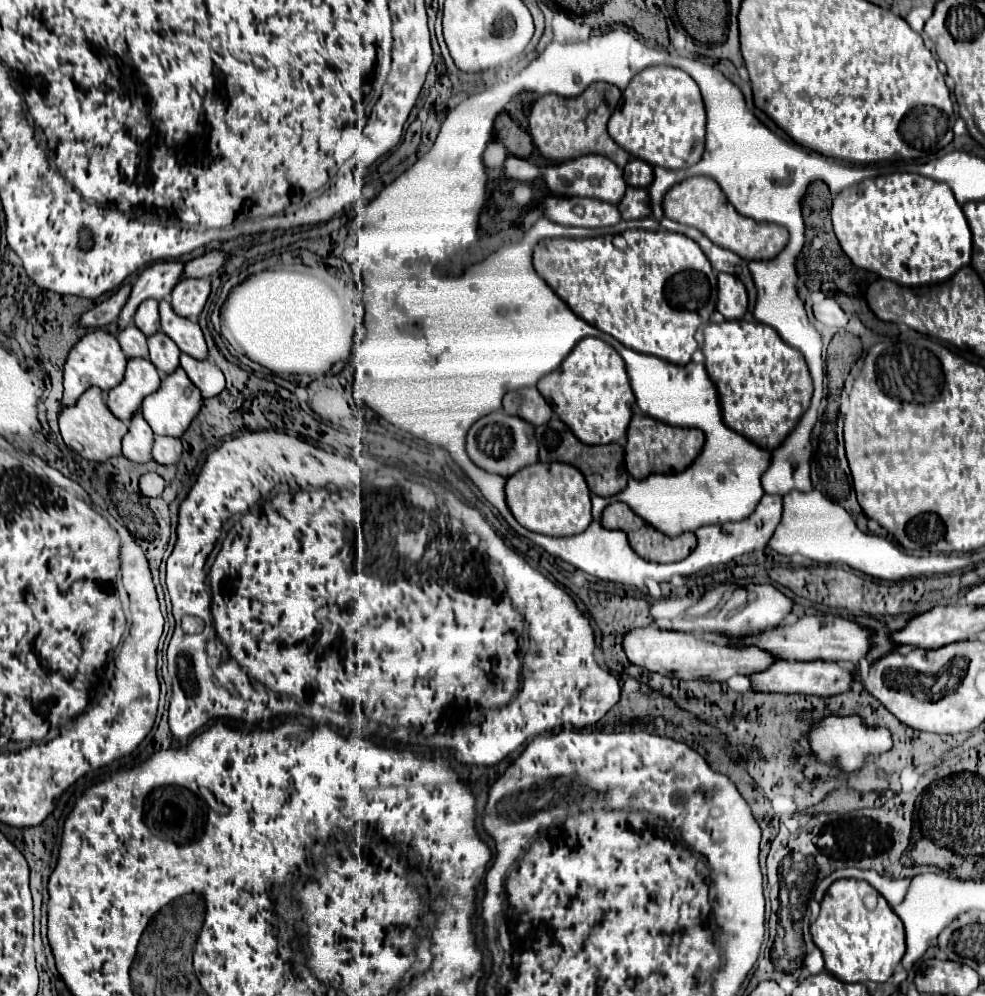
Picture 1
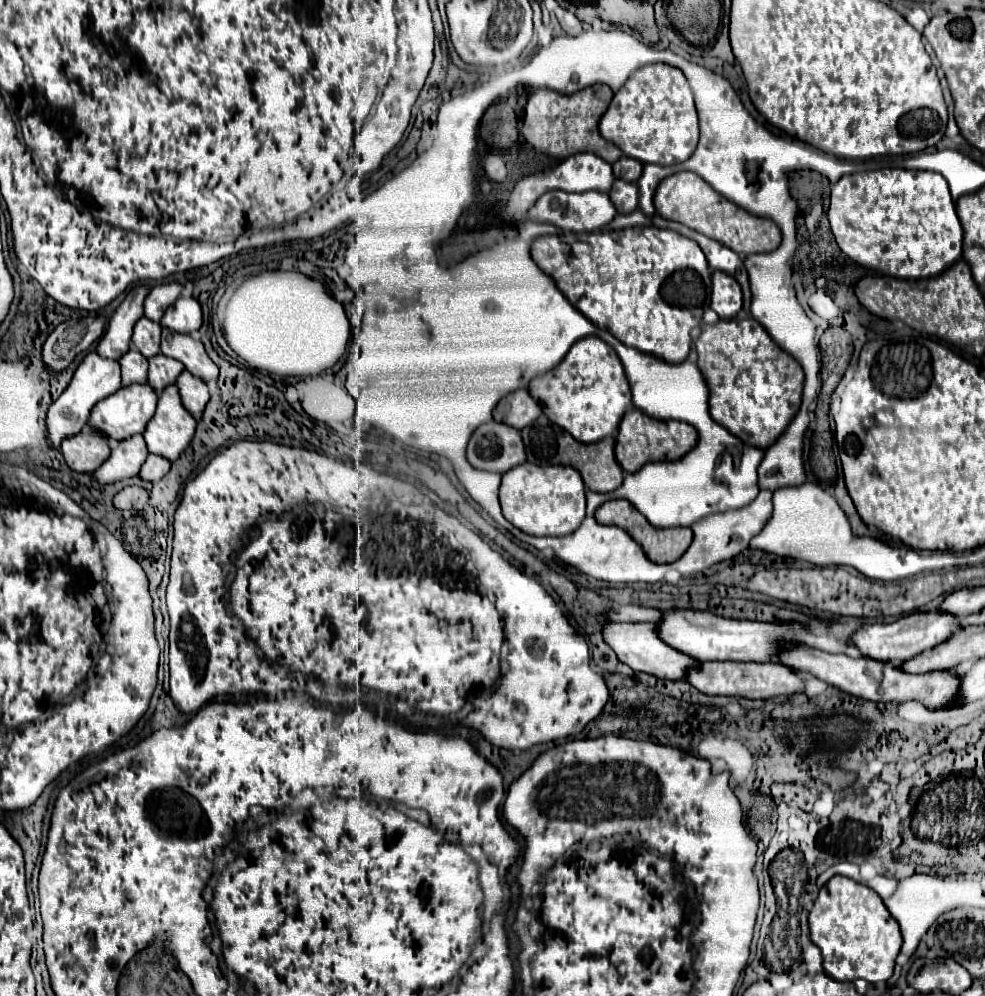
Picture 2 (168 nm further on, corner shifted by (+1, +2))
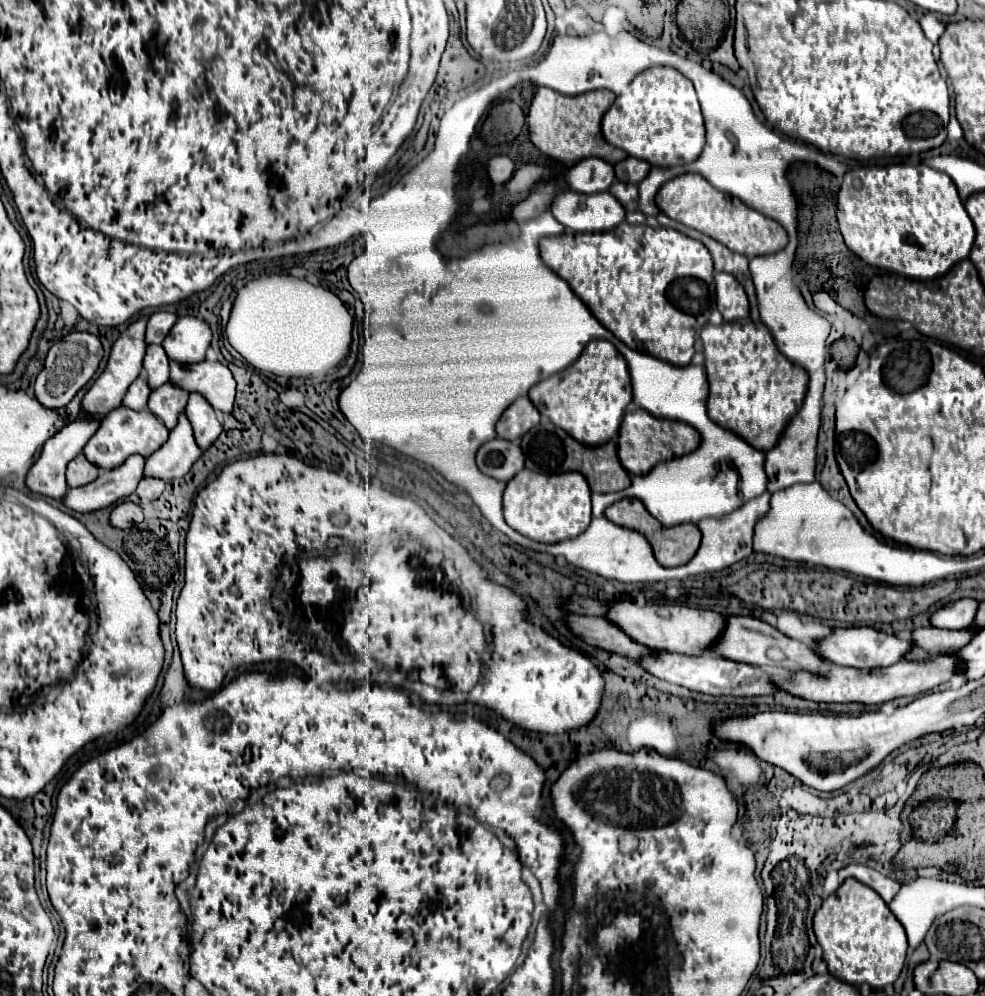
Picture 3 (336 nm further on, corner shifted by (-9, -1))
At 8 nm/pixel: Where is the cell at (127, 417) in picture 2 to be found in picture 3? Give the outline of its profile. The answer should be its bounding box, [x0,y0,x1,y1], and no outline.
[82,407,168,469]

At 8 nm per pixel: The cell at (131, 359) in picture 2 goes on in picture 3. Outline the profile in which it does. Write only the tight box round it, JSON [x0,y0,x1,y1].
[124,375,150,411]

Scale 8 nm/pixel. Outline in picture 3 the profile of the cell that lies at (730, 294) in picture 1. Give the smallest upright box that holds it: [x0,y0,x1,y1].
[714,273,748,321]

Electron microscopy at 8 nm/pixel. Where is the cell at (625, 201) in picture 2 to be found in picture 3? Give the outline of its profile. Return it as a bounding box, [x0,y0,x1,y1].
[610,181,638,211]

